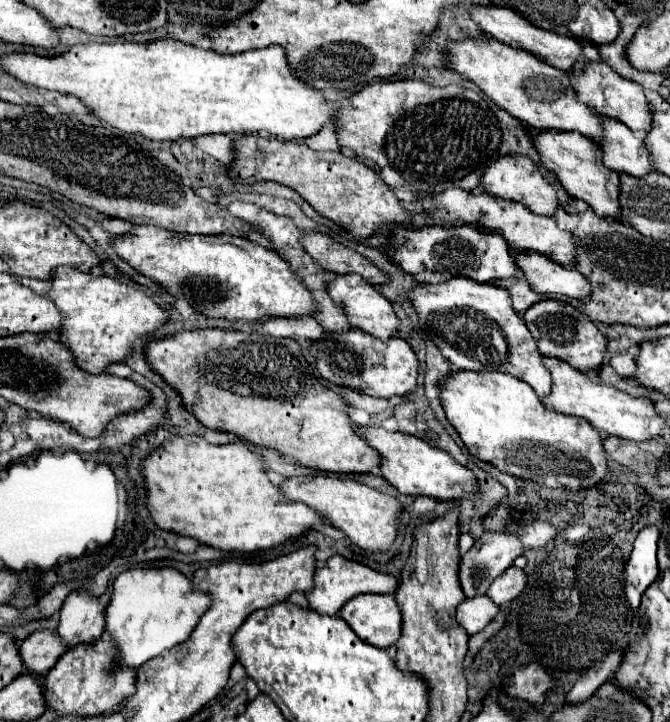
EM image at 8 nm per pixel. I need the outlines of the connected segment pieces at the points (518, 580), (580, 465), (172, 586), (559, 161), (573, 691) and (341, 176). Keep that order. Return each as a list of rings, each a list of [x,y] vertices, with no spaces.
[[[512,566],[508,568],[498,580],[492,582],[488,596],[498,604],[510,604],[516,596],[520,596],[520,592],[526,588],[526,574],[524,570]]]
[[[454,370],[442,380],[440,398],[446,420],[456,428],[468,452],[504,474],[576,492],[596,486],[608,472],[598,432],[582,418],[546,410],[536,392],[512,374]]]
[[[134,568],[122,572],[114,582],[114,594],[106,610],[106,630],[116,638],[122,666],[140,668],[164,650],[182,644],[202,614],[212,606],[212,596],[196,588],[180,570],[166,568]]]
[[[536,132],[532,134],[532,142],[540,154],[540,160],[548,172],[556,176],[562,188],[572,196],[584,200],[598,216],[616,218],[618,220],[618,174],[614,170],[606,170],[600,160],[600,150],[594,140],[586,140],[586,136],[578,136],[578,132]]]
[[[622,650],[608,652],[608,656],[602,662],[594,664],[592,668],[588,668],[578,678],[578,682],[566,694],[566,702],[582,702],[582,700],[588,700],[606,680],[614,678],[614,672],[618,670],[620,660],[622,660]]]
[[[250,134],[234,140],[234,160],[228,164],[230,180],[278,182],[296,190],[320,216],[336,222],[354,238],[372,236],[378,226],[404,224],[404,208],[392,188],[384,184],[378,172],[360,160],[346,158],[340,152],[314,152],[304,144],[292,144],[270,136]]]

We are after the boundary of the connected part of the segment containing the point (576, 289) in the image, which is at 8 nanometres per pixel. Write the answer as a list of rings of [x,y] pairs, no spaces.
[[[538,252],[518,254],[516,264],[532,292],[540,296],[560,294],[568,298],[586,298],[590,294],[590,284],[586,284],[586,278],[580,272],[566,270],[546,256],[540,256]]]

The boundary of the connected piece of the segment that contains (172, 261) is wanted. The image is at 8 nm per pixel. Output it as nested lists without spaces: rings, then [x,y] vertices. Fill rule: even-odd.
[[[134,226],[132,232],[118,236],[112,242],[114,252],[128,262],[142,276],[158,282],[170,296],[186,298],[186,302],[200,314],[208,318],[226,320],[246,320],[256,322],[268,316],[312,316],[314,300],[304,284],[298,282],[288,264],[272,250],[232,234],[212,234],[212,236],[190,236],[174,234],[156,226]]]

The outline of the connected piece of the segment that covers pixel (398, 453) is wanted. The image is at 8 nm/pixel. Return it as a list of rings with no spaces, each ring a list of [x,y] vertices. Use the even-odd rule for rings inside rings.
[[[360,426],[358,434],[380,454],[380,472],[388,484],[392,484],[400,494],[408,496],[430,496],[436,500],[460,500],[466,492],[476,490],[476,480],[472,470],[454,462],[448,452],[442,452],[416,436],[402,432],[388,432],[382,426]]]

